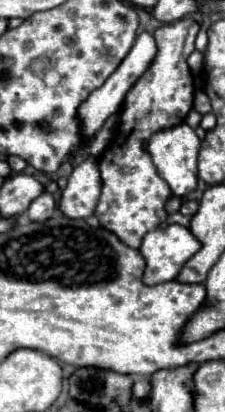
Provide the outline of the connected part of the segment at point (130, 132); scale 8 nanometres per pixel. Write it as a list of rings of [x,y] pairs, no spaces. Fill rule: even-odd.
[[[182,18],[178,22],[156,28],[156,58],[126,94],[118,114],[116,134],[108,148],[96,158],[102,174],[102,196],[94,214],[102,228],[114,232],[130,248],[138,248],[142,236],[162,226],[168,218],[164,204],[170,200],[172,192],[160,178],[150,154],[144,152],[144,146],[152,134],[182,124],[186,114],[192,110],[194,86],[186,60],[194,52],[194,38],[198,30],[200,26],[192,18]]]

